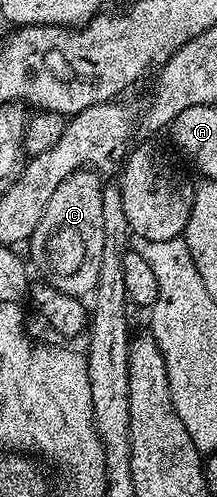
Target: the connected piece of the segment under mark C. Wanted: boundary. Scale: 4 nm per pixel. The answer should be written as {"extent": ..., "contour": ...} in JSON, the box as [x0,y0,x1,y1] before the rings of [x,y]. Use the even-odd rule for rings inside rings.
{"extent":[29,170,105,297],"contour":[[[94,170],[75,171],[49,197],[41,221],[29,240],[31,259],[40,271],[42,278],[50,283],[61,294],[76,297],[90,296],[97,285],[101,273],[101,257],[105,245],[105,233],[101,221],[100,176]]]}

